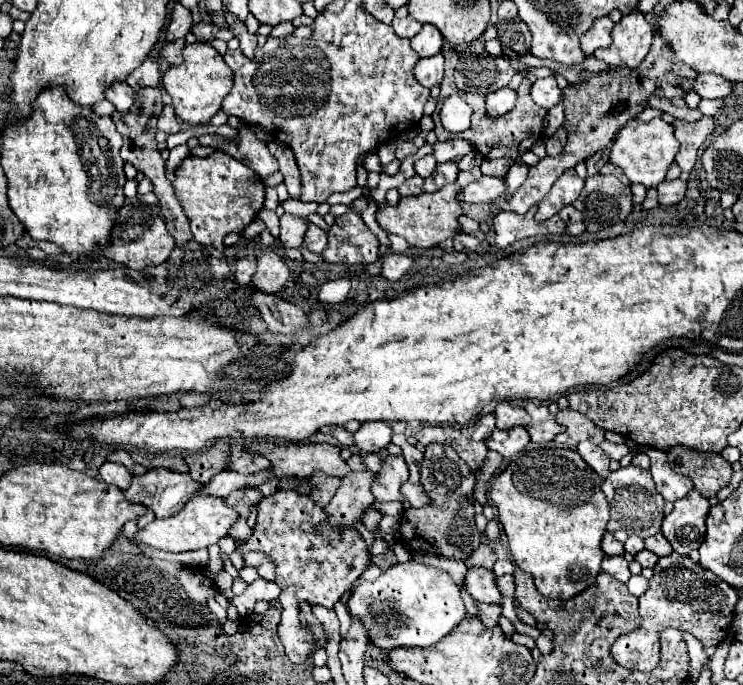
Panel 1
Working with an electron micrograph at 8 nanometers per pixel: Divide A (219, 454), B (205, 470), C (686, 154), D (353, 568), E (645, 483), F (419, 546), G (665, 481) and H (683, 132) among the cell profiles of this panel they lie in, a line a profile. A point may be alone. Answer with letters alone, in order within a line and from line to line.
A B
C H
D
E
F
G

